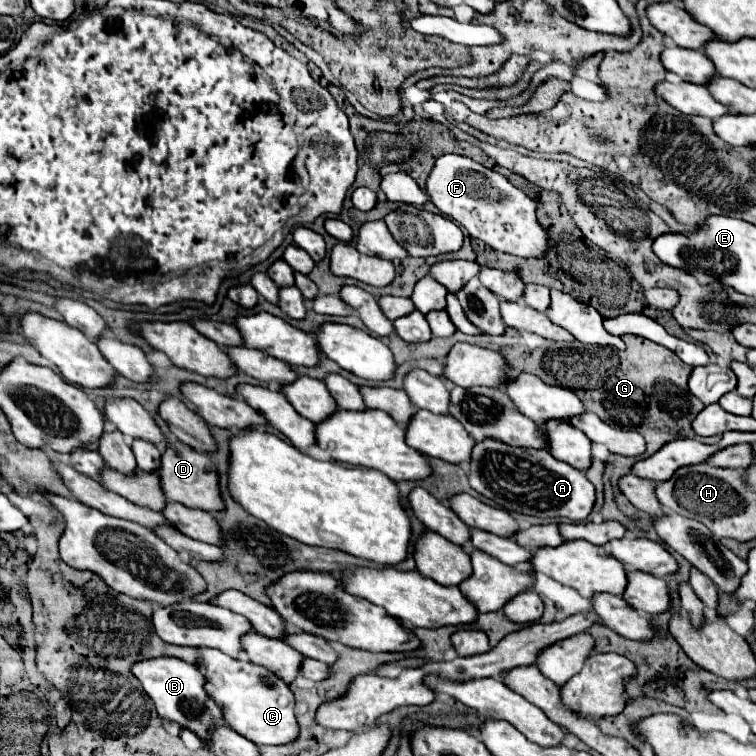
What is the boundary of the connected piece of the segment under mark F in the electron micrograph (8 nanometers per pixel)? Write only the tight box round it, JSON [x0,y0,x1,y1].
[426,154,548,258]

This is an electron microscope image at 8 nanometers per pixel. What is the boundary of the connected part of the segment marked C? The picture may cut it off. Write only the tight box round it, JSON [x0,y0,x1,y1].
[196,648,298,744]

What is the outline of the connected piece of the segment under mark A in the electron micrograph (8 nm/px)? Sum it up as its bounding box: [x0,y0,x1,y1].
[466,438,594,522]

